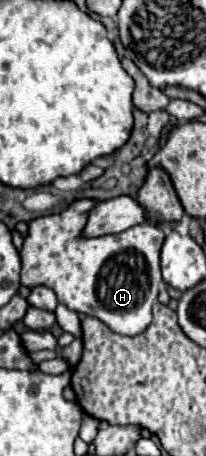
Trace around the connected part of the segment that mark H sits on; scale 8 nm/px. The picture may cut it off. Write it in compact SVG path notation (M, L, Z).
M76 200L68 210L60 214L50 214L36 218L30 224L28 236L24 240L20 258L22 272L20 284L26 288L34 288L36 284L44 284L54 290L60 304L68 306L78 314L88 314L102 320L112 332L122 336L138 336L152 322L152 304L158 298L158 288L162 282L160 276L160 248L164 242L164 230L156 228L156 224L138 224L120 234L100 236L100 238L82 238L82 228L86 224L88 212L96 202L92 200Z

